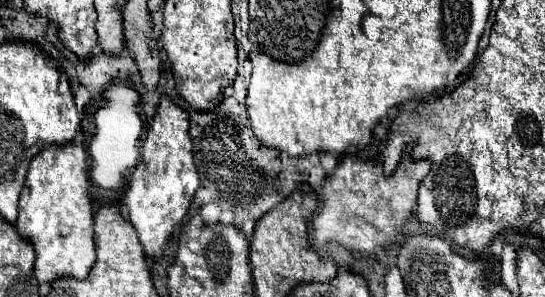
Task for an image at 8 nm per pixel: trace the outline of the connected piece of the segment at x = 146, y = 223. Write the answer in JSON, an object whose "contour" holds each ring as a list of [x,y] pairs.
{"contour":[[[161,97],[155,117],[149,123],[147,137],[143,141],[141,159],[127,183],[127,207],[129,221],[137,229],[139,241],[145,247],[145,255],[159,259],[167,247],[175,225],[183,221],[189,211],[193,193],[199,187],[199,173],[193,161],[193,145],[189,137],[189,115],[179,105]]]}

